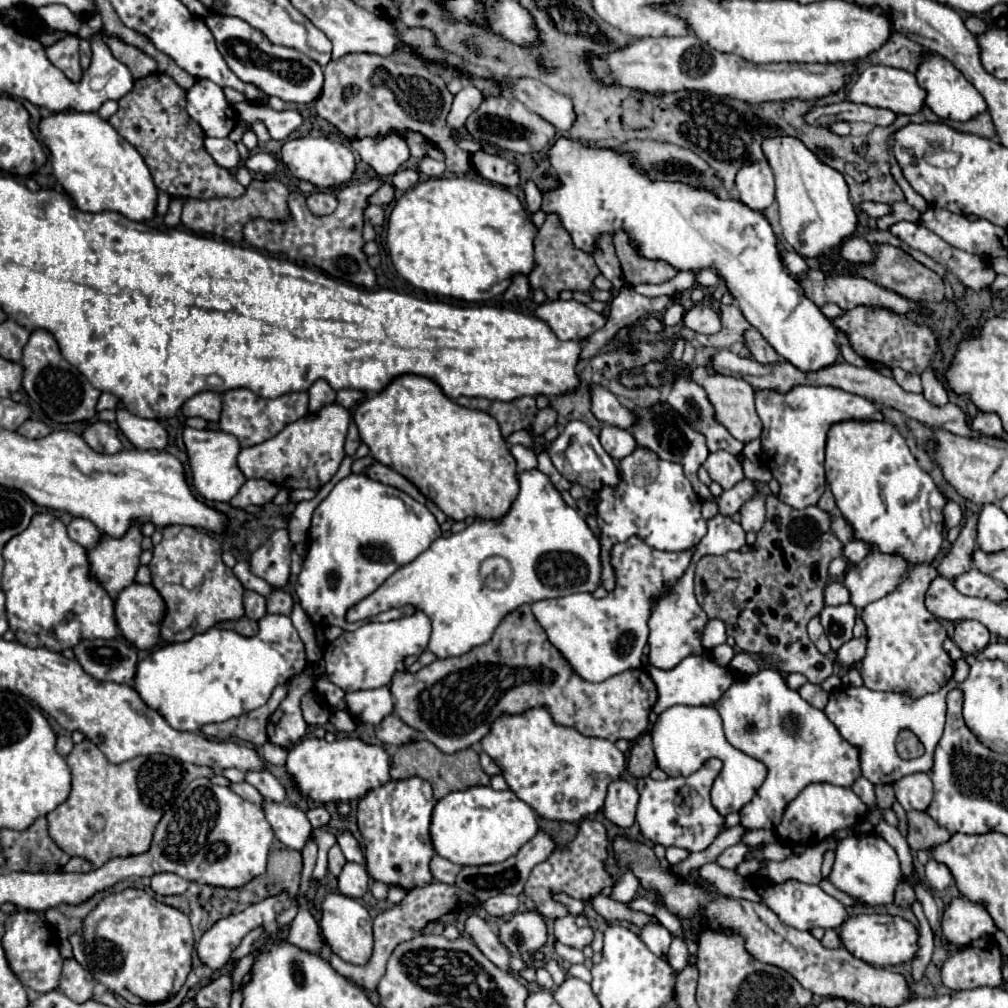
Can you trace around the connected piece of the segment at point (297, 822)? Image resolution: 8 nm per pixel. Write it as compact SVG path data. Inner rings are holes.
M268 803L262 805L266 819L272 825L274 835L290 849L302 851L304 845L312 839L312 825L306 819L306 813L292 807L292 805L280 805L280 803Z

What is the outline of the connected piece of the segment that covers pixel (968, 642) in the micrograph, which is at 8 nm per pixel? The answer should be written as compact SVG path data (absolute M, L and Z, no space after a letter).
M958 621L956 631L952 641L966 653L966 655L976 655L986 649L990 643L990 633L988 629L978 623L978 621Z

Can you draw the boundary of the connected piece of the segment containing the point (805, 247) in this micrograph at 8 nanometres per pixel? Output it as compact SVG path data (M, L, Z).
M794 137L766 139L762 143L766 159L774 171L776 197L780 205L780 225L784 239L802 257L818 257L828 253L842 237L850 237L856 229L856 209L848 197L844 177L832 167L824 165L802 141Z

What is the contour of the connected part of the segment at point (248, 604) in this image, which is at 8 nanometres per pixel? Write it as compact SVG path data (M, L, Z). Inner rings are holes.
M246 591L244 593L244 609L246 609L246 617L260 619L266 615L266 599L254 591Z

